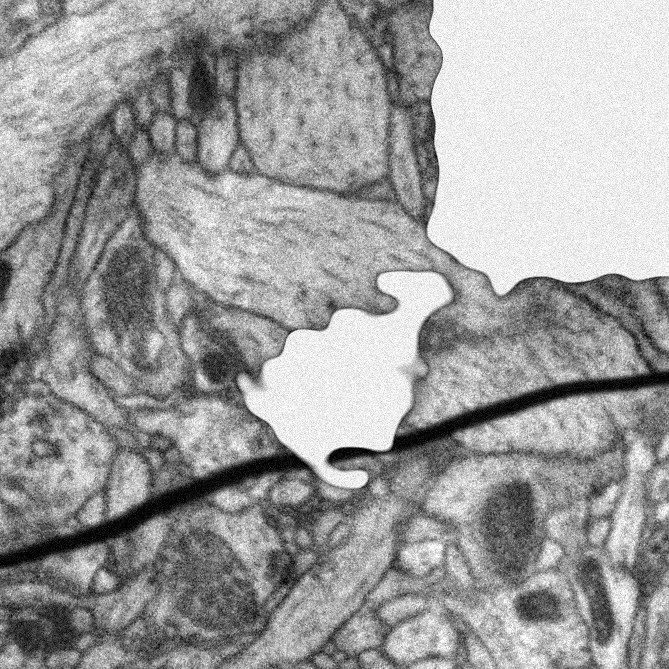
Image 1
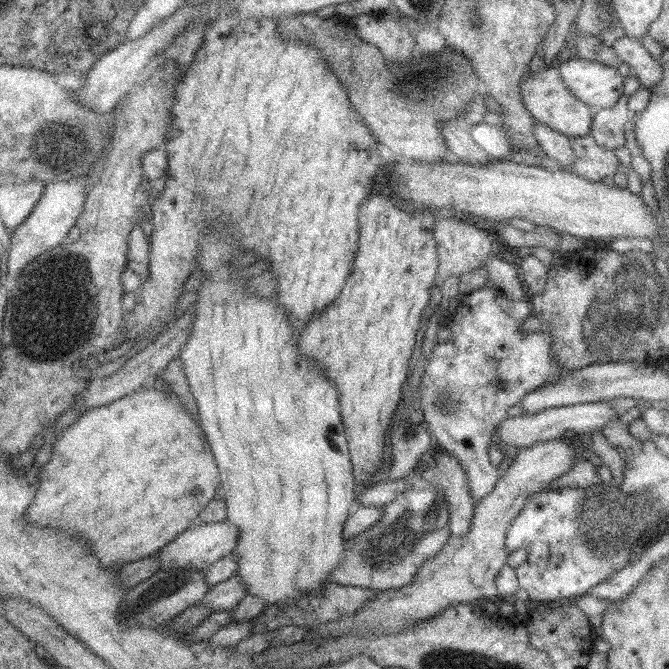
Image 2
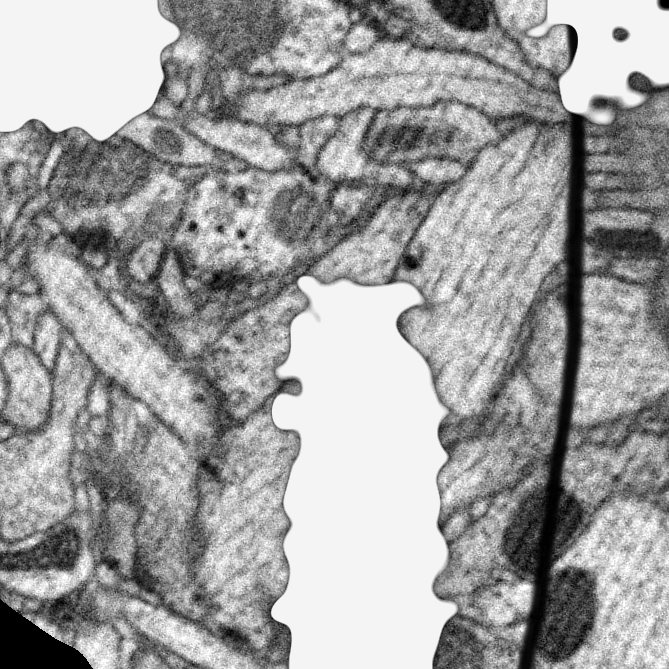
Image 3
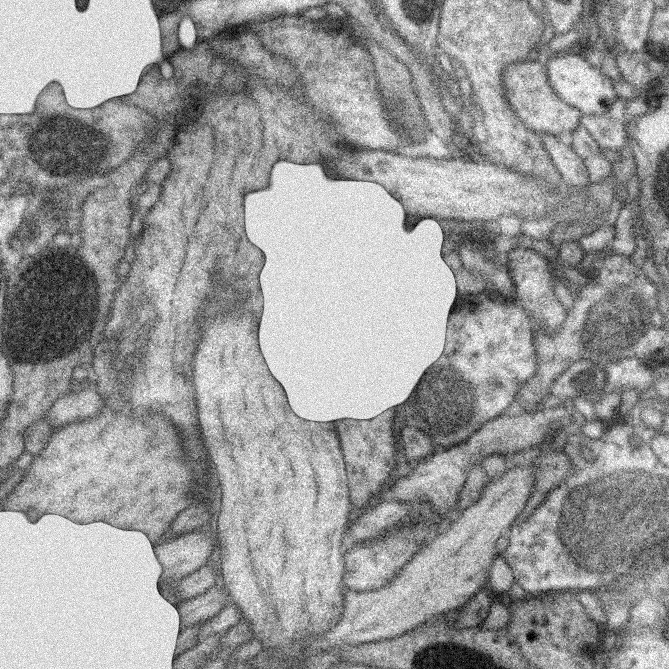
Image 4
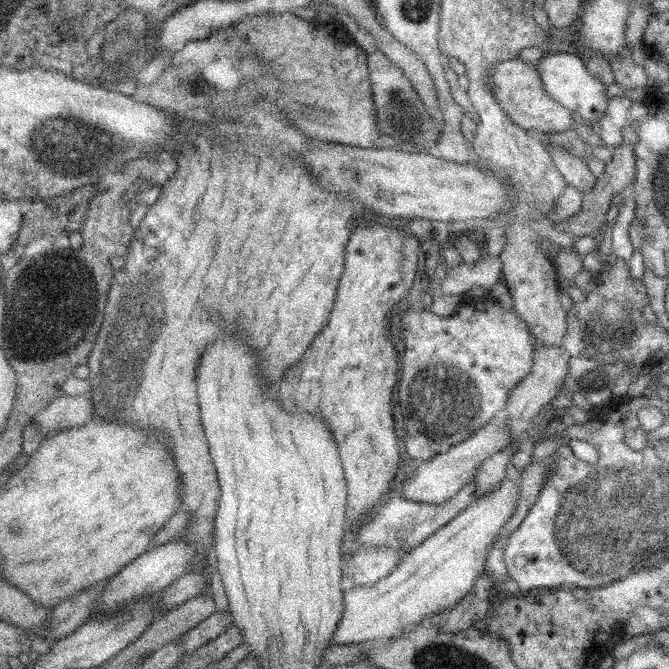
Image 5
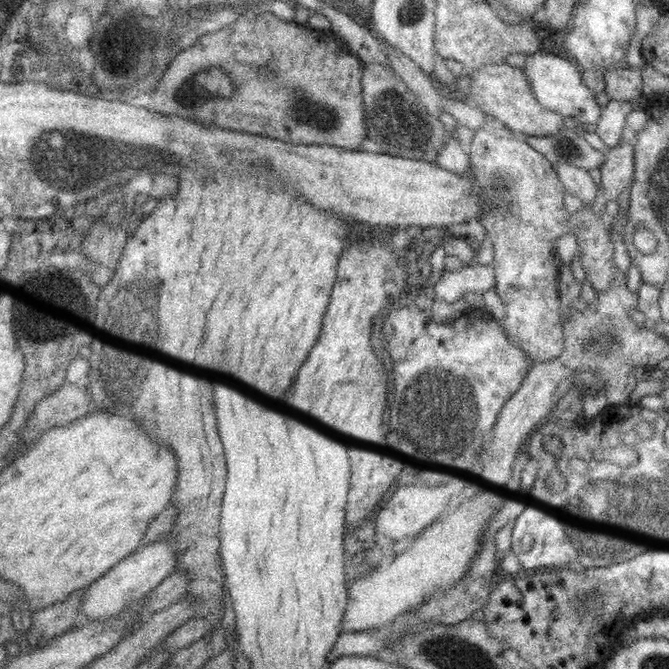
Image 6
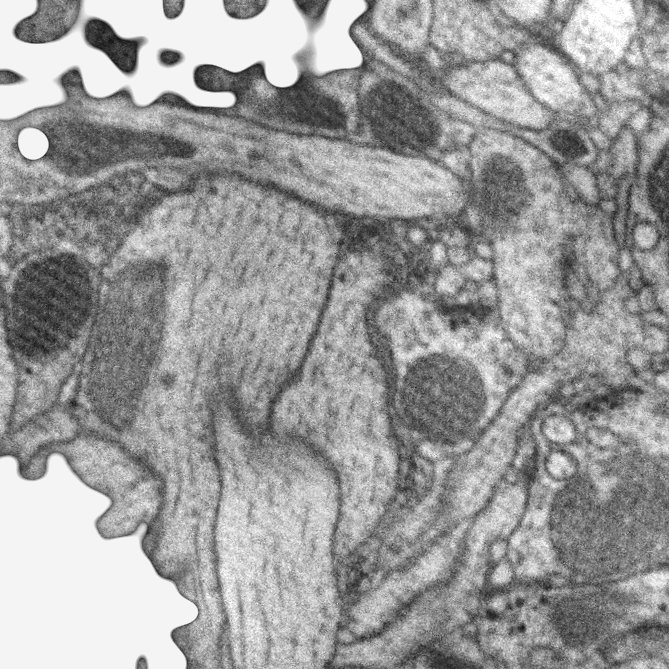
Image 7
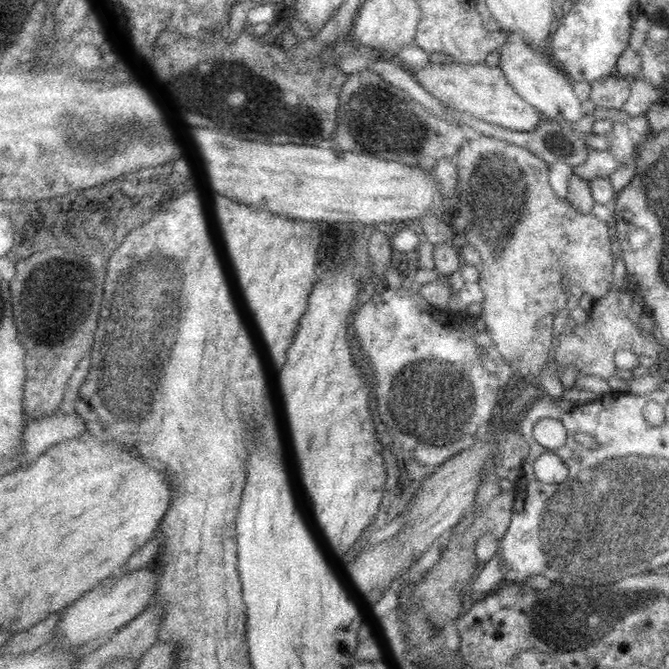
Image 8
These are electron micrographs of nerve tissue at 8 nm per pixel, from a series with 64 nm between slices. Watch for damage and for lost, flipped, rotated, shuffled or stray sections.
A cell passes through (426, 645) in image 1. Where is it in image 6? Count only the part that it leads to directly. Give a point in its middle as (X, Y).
(502, 91)

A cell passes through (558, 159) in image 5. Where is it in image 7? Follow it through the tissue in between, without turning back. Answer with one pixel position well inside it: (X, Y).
(587, 186)

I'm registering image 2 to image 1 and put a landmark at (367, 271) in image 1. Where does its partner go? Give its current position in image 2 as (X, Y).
(250, 351)

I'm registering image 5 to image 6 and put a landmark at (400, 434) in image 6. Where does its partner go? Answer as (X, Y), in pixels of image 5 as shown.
(406, 418)

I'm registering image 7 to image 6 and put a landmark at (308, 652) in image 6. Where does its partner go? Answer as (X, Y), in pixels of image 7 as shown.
(304, 662)

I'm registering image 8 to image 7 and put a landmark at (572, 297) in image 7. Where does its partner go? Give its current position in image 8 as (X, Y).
(564, 301)

